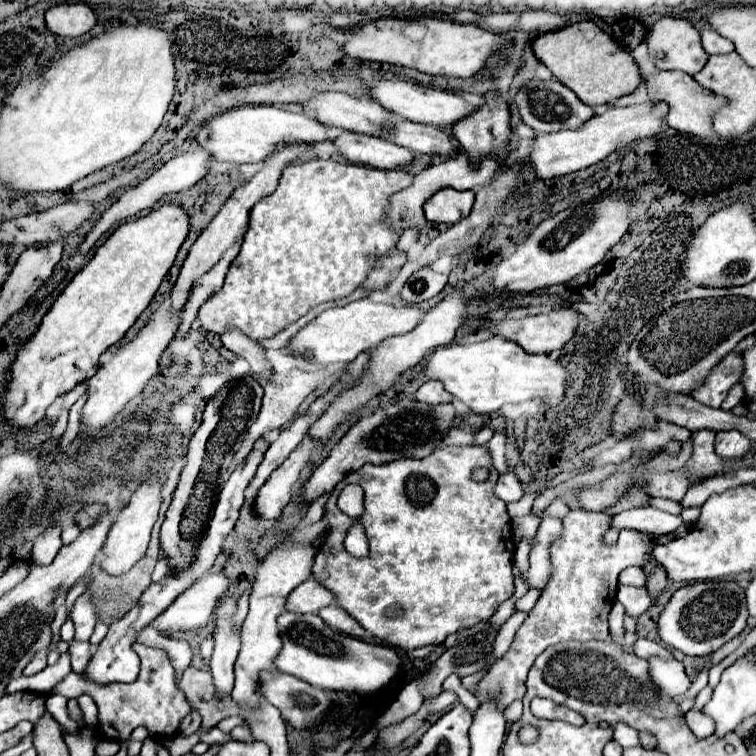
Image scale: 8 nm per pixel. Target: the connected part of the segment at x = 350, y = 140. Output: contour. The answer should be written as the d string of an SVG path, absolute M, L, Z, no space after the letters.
M343 131L333 139L333 143L349 163L369 165L377 169L395 169L415 157L413 151L395 145L393 141L351 131Z

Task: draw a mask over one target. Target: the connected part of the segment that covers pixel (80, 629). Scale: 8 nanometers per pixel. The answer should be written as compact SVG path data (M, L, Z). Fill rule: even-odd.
M91 589L75 601L71 609L71 621L75 623L75 637L79 641L89 641L95 621L97 621L93 613L93 591Z

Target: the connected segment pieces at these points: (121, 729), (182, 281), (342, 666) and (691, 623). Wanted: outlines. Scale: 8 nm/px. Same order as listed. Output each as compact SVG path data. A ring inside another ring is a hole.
M135 643L135 653L141 659L141 671L137 681L133 683L111 683L111 685L95 685L85 681L79 673L69 673L61 683L57 683L51 693L63 697L79 697L83 693L91 695L99 707L99 733L105 739L123 741L131 735L131 731L139 725L147 727L155 737L173 737L177 733L179 721L189 713L189 705L185 695L175 685L175 669L163 649L151 649Z
M281 145L281 149L277 149L277 153L269 155L269 159L263 161L263 169L259 173L255 173L247 183L243 183L241 187L237 187L233 191L233 195L225 201L225 205L215 215L215 219L197 237L197 241L193 243L193 247L191 247L183 267L181 267L177 283L171 291L173 307L181 311L181 325L179 325L177 337L183 337L187 333L187 329L195 321L195 315L197 315L197 309L201 307L201 303L207 301L223 285L225 273L227 273L231 261L239 253L239 247L241 247L241 241L243 241L243 235L245 235L245 229L247 229L247 219L249 219L249 213L251 213L253 205L259 199L271 195L277 189L277 183L279 183L279 177L283 173L283 169L293 159L297 159L301 153L305 153L309 149L311 149L311 145ZM191 285L197 285L197 287L191 289Z
M281 613L277 619L283 649L277 655L275 669L297 679L303 679L325 691L349 691L349 693L375 693L385 687L399 671L399 655L387 645L371 645L337 633L327 627L317 615Z
M699 581L683 585L673 593L659 615L657 633L661 641L689 657L707 657L745 629L745 593L735 581Z

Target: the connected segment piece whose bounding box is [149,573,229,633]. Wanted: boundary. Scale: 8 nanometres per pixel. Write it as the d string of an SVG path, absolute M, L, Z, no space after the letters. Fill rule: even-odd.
M223 573L203 575L149 625L161 633L205 627L219 603L219 597L227 593L227 587L229 579Z

